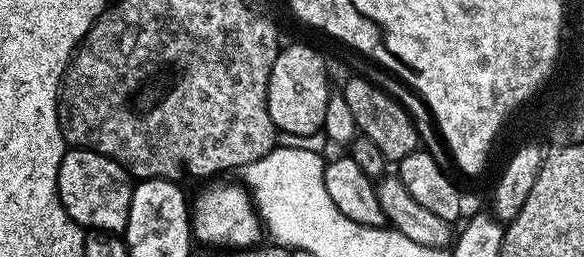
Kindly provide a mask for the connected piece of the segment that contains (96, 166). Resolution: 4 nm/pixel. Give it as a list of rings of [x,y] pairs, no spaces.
[[[66,148],[59,163],[59,199],[63,203],[65,213],[71,215],[76,225],[86,230],[100,229],[102,233],[120,234],[129,218],[134,184],[134,178],[129,176],[122,165],[90,149]]]

